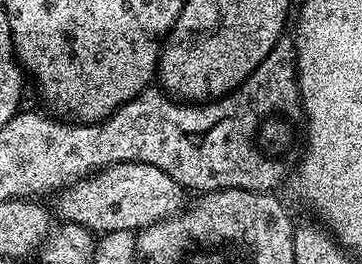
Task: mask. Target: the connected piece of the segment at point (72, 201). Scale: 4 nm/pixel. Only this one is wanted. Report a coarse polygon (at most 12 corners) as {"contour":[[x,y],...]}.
{"contour":[[121,162],[60,188],[60,221],[96,234],[174,216],[185,189]]}

